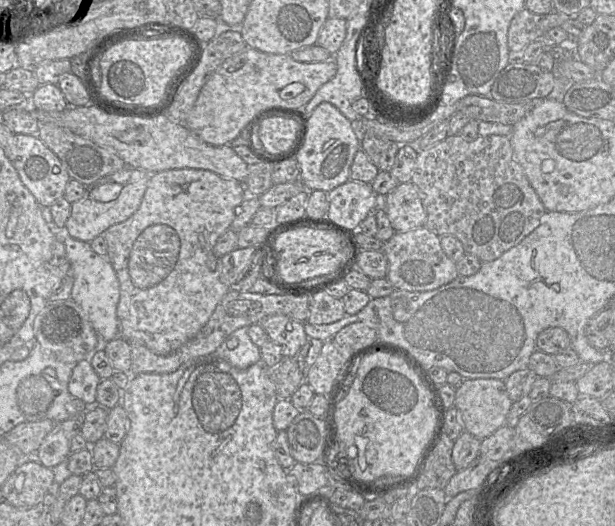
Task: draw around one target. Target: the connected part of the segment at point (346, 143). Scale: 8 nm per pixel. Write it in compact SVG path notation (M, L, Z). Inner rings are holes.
M328 102L319 104L308 116L305 143L296 158L305 190L329 193L349 181L350 168L359 149L360 142L352 122L334 105Z

